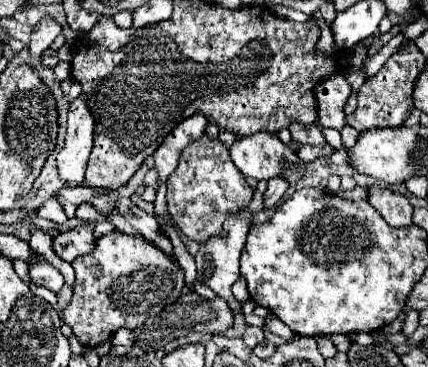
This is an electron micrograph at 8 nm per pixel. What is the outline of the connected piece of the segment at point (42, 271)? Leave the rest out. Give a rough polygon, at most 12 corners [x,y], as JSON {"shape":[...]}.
{"shape":[[42,255],[30,263],[30,277],[54,293],[64,287],[62,273]]}

